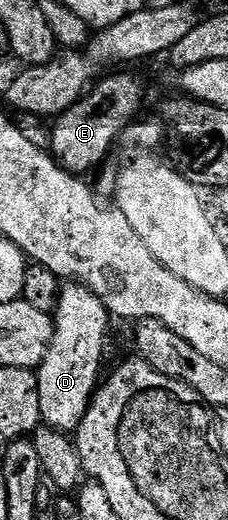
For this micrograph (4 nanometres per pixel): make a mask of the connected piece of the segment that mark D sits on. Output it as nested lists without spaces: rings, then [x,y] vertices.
[[[78,282],[68,283],[66,287],[60,298],[59,296],[57,298],[59,309],[54,309],[53,312],[55,333],[43,363],[37,369],[37,375],[42,421],[48,429],[71,434],[78,429],[79,423],[85,418],[87,407],[91,405],[91,398],[101,383],[99,371],[103,368],[103,347],[107,344],[107,327],[113,323],[113,317],[97,293],[90,292]]]

